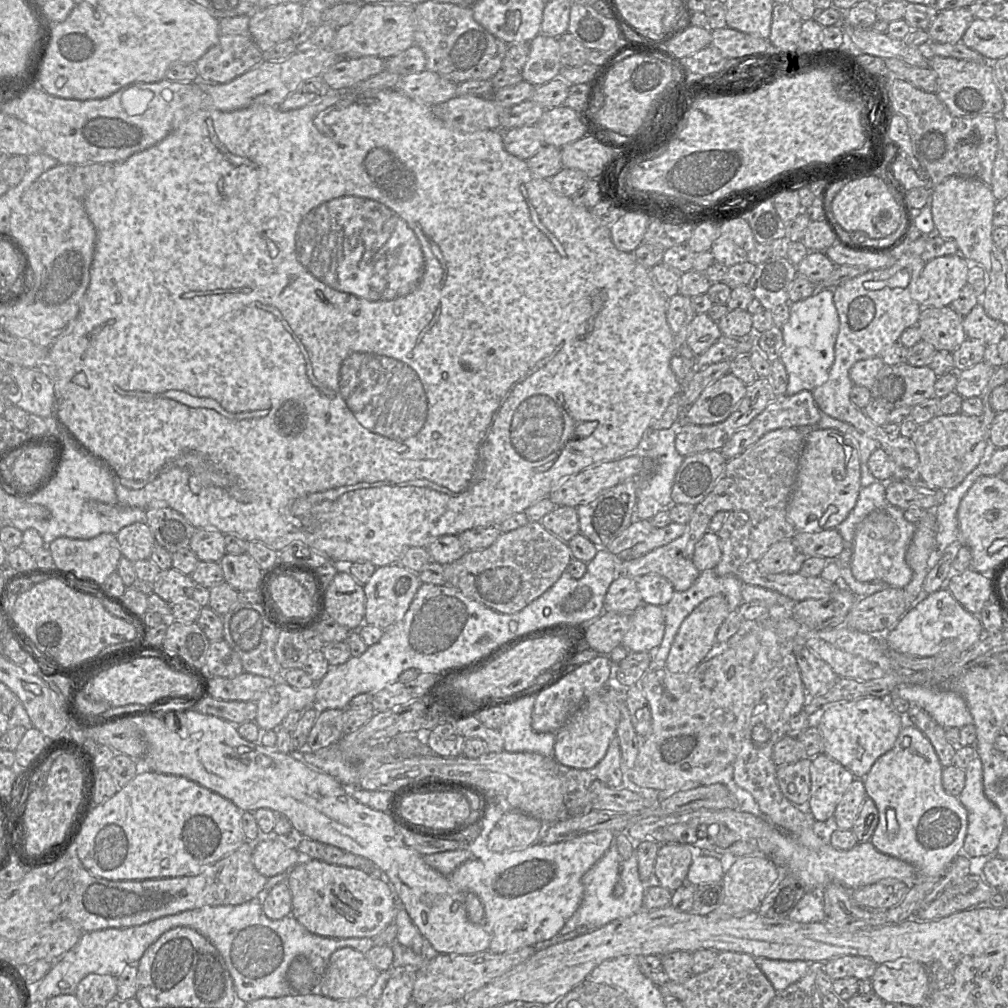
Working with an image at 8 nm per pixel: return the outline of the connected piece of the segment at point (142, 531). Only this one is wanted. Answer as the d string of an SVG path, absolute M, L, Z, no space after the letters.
M145 521L123 527L116 534L116 538L122 556L133 563L138 560L149 559L155 544L154 536Z

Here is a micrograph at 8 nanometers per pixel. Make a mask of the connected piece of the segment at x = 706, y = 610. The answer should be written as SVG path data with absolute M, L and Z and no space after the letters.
M723 595L713 596L697 606L678 629L666 659L665 669L672 674L687 674L715 653L719 649L716 643L718 629L729 613L727 600Z

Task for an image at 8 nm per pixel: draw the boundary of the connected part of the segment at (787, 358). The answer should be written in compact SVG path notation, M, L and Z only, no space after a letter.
M824 289L816 291L808 298L790 303L789 318L781 328L784 344L780 361L788 376L786 395L795 395L803 390L812 392L828 379L829 370L834 363L835 342L840 329L833 295L833 289Z

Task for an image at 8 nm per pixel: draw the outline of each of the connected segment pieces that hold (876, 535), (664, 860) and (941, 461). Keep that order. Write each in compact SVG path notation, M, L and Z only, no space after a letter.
M875 513L856 530L850 569L861 583L880 581L880 556L886 551L894 522L887 513Z
M681 843L661 844L657 853L653 880L671 892L687 883L687 874L695 850Z
M961 412L953 415L936 415L917 426L910 438L919 458L919 477L926 484L941 491L959 485L986 457L992 448L982 419Z

